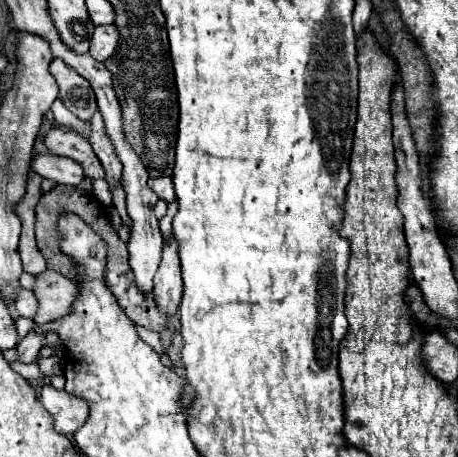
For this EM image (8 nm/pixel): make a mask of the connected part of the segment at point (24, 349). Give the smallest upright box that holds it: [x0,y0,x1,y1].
[17,332,43,364]

